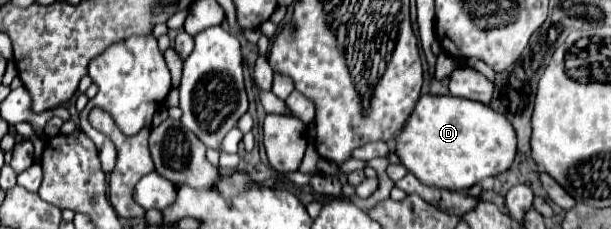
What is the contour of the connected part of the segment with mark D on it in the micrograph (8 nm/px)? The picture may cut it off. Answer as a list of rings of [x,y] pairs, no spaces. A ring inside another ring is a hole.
[[[422,95],[414,113],[396,137],[402,165],[424,185],[450,191],[468,191],[486,177],[504,173],[516,157],[516,133],[506,117],[478,101],[452,95]]]

